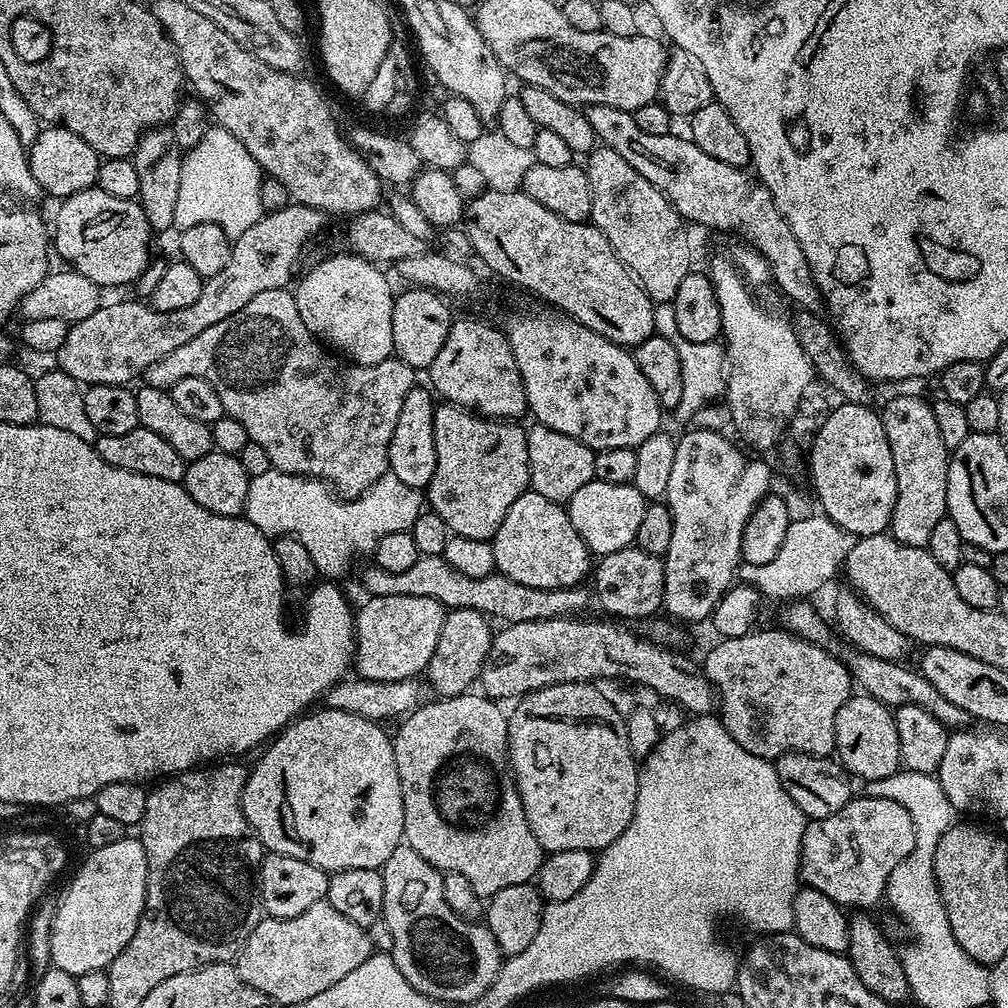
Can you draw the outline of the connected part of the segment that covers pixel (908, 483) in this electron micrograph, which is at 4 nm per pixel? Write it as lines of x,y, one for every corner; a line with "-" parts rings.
896,396
879,409
882,430
890,442
890,458
894,458
896,501
892,511
890,535
906,546
927,548
934,525
946,519
946,478
950,449
938,434
931,403
920,396

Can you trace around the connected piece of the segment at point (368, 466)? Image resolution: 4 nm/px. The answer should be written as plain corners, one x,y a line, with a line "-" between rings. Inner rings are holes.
275,288
262,290
238,314
214,322
198,338
190,338
186,346
170,350
166,358
144,369
142,380
149,388
170,390
182,378
205,379
221,398
224,415
238,418
246,426
248,439
266,450
273,468
292,476
319,478
341,497
351,498
370,490
388,471
390,438
394,426
398,426
402,402
406,402
406,394
417,383
416,376
417,369
395,358
377,364
353,364
333,354
306,330
295,295
288,288

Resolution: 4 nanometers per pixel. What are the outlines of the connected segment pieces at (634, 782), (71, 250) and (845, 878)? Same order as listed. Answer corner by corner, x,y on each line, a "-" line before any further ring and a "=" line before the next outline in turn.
592,682
551,684
519,697
515,701
516,709
510,712
508,716
508,763
510,771
515,779
516,789
520,795
530,830
534,834
534,838
538,838
538,842
544,847
545,853
548,854
564,850
584,850
593,854
599,853
606,846
610,846
610,842
614,842
614,838
618,838
622,834
622,830
626,830
626,826
630,826
630,818
634,818
634,810
638,802
638,786
640,785
638,759
631,752
625,717
596,688
599,687
=
98,186
67,197
56,212
54,224
54,252
65,260
65,265
80,272
101,289
131,285
146,270
150,262
148,247
154,233
139,199
114,198
=
860,794
842,806
838,814
805,823
800,880
845,909
872,910
868,908
884,900
886,882
894,874
894,866
907,858
915,845
914,822
906,806
898,806
890,798

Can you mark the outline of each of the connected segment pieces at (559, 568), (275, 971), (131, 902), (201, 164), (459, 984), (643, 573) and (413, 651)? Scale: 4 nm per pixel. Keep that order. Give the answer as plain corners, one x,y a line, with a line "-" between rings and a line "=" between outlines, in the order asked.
531,490
521,494
518,502
506,510
506,518
502,518
502,526
498,526
498,534
492,536
490,543
496,571
506,578
514,578
514,582
522,582
522,586
575,588
585,583
584,575
590,572
588,547
574,522
570,522
567,507
=
323,899
314,902
306,914
298,914
298,918
261,918
237,954
234,967
246,986
266,994
277,1005
303,1006
314,994
322,994
322,990
346,978
354,966
362,966
373,952
367,931
338,914
=
126,838
111,846
93,848
87,853
84,865
76,872
76,877
68,884
56,913
52,916
52,933
48,936
48,952
52,955
51,967
66,970
71,976
90,974
90,970
105,970
118,954
134,938
134,930
144,912
144,899
148,889
148,863
146,850
139,839
=
212,126
203,138
182,156
182,182
178,185
178,202
174,205
172,228
183,230
198,222
214,222
226,230
229,238
246,234
264,212
260,201
262,173
258,162
234,134
=
401,842
386,858
384,867
384,915
394,934
391,955
406,982
427,996
445,1000
449,1006
463,1006
477,1000
500,972
502,953
494,934
484,922
458,918
442,898
442,875
407,842
=
635,546
614,550
614,554
606,554
595,561
594,576
595,572
594,600
600,603
602,611
612,615
609,617
621,621
642,620
661,611
664,603
664,561
661,557
=
374,596
365,601
354,616
355,675
363,680
374,682
398,682
419,677
428,667
430,658
434,654
434,646
438,646
438,634
442,634
446,615
444,605
434,598
414,598
413,596

